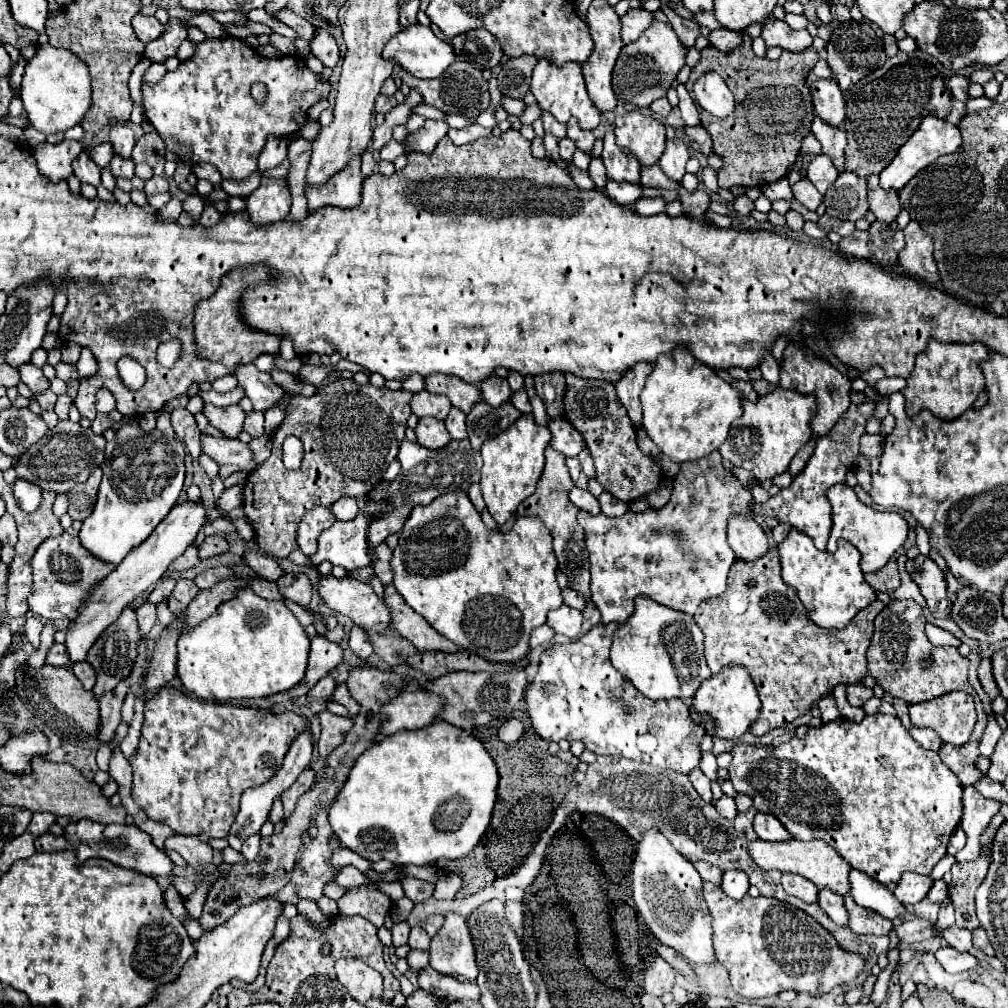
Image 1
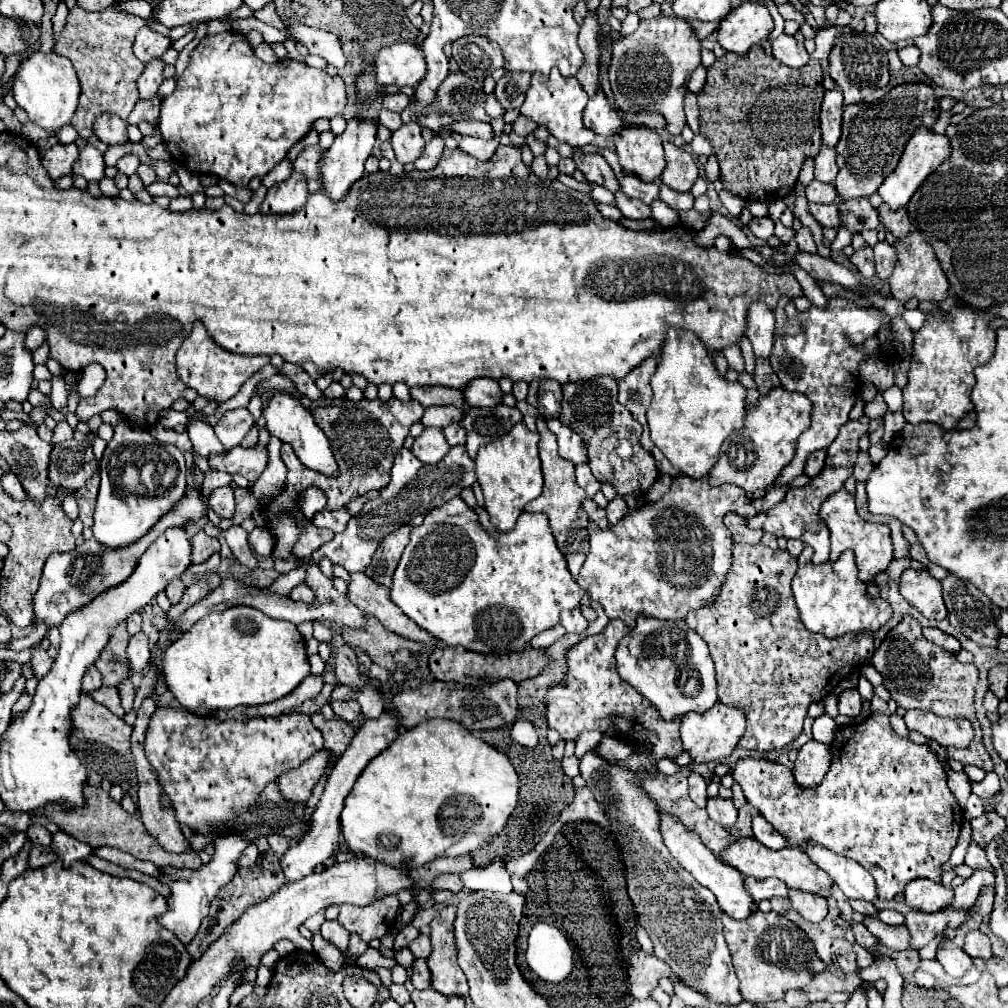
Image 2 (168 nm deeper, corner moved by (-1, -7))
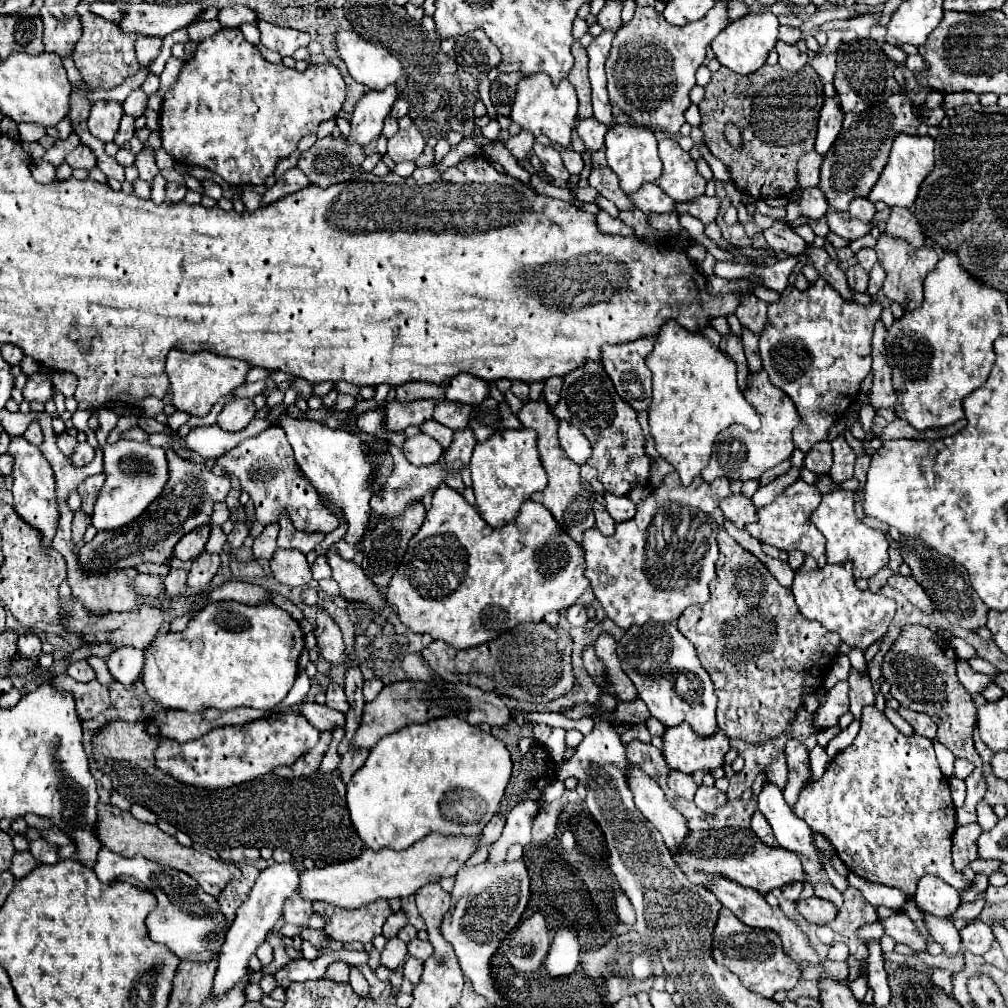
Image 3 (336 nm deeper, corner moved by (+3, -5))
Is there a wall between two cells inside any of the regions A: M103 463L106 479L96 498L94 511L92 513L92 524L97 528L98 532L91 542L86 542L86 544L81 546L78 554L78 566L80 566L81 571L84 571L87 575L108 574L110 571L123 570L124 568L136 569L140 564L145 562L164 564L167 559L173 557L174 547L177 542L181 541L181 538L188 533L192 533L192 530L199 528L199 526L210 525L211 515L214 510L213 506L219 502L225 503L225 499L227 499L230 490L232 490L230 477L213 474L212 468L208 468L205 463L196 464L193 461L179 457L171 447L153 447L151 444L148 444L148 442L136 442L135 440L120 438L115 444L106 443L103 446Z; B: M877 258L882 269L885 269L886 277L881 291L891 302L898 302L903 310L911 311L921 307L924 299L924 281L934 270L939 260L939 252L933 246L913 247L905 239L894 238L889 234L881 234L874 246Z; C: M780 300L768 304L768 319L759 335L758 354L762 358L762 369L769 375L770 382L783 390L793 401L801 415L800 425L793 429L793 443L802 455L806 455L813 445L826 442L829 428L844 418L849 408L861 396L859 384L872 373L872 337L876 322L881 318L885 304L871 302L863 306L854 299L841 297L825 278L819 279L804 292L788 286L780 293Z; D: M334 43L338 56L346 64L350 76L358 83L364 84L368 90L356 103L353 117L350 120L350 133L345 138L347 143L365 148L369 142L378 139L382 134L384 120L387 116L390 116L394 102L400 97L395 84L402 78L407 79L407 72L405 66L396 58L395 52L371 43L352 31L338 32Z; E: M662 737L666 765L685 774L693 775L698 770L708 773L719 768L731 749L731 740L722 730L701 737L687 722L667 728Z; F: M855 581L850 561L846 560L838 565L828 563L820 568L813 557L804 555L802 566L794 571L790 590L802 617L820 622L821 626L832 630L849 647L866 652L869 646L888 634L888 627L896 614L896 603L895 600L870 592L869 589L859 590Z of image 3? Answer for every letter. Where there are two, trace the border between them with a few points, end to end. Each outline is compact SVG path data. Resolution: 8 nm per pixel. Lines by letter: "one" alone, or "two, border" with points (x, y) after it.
A: two, border (166, 447), (168, 479), (157, 497), (127, 525), (98, 531)
B: one
C: one
D: two, border (394, 85), (388, 85), (379, 90), (367, 89)
E: one
F: one

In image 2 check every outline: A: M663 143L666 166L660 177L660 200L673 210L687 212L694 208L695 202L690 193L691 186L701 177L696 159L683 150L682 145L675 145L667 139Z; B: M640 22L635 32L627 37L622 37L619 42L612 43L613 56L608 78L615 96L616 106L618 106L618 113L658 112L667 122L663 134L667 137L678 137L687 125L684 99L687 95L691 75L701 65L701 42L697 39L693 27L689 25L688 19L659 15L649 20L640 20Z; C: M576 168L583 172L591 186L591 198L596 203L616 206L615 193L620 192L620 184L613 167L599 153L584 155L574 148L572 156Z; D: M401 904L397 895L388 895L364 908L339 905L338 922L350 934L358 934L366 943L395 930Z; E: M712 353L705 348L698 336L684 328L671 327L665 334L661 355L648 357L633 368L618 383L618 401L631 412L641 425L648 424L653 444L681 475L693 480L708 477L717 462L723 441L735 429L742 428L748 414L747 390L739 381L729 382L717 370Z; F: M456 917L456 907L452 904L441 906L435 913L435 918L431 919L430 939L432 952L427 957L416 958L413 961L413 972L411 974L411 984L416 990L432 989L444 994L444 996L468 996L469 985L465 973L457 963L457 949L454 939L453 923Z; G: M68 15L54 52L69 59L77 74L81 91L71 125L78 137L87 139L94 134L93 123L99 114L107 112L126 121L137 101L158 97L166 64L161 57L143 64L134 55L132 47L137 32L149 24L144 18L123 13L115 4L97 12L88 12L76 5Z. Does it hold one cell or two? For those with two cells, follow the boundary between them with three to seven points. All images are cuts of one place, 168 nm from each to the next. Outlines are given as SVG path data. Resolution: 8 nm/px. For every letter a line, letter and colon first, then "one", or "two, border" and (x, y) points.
A: two, border (661, 183), (676, 191), (687, 191), (689, 193)
B: one
C: two, border (589, 183), (597, 183), (614, 195)
D: one
E: two, border (658, 357), (656, 367), (649, 379), (653, 393), (645, 413), (648, 423)
F: two, border (426, 959), (430, 972), (430, 988)
G: two, border (146, 64), (135, 82), (139, 100)

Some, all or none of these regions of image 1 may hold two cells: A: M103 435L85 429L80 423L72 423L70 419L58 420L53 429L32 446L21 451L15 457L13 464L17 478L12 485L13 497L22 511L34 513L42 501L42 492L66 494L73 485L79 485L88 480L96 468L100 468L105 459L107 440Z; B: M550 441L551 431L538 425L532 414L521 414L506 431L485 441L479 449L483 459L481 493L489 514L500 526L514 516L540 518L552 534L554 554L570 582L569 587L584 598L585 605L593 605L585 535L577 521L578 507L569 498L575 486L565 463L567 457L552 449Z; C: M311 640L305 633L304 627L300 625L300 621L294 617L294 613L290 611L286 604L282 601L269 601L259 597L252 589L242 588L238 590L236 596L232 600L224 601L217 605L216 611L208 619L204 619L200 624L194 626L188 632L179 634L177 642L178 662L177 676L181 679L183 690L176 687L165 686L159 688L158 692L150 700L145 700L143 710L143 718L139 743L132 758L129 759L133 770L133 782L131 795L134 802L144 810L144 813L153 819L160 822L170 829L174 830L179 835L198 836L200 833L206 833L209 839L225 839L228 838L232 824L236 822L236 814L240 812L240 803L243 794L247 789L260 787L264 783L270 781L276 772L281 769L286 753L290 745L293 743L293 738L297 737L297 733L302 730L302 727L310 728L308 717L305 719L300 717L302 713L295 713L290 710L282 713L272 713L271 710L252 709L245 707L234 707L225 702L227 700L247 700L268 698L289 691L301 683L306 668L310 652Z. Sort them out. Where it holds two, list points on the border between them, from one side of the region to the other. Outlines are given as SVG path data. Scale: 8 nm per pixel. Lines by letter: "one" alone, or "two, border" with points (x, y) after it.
A: two, border (17, 478), (27, 480), (43, 490)
B: two, border (549, 446), (544, 450), (544, 466), (536, 488), (516, 508), (516, 515)
C: two, border (184, 689), (201, 699), (216, 702), (222, 701), (224, 703)

